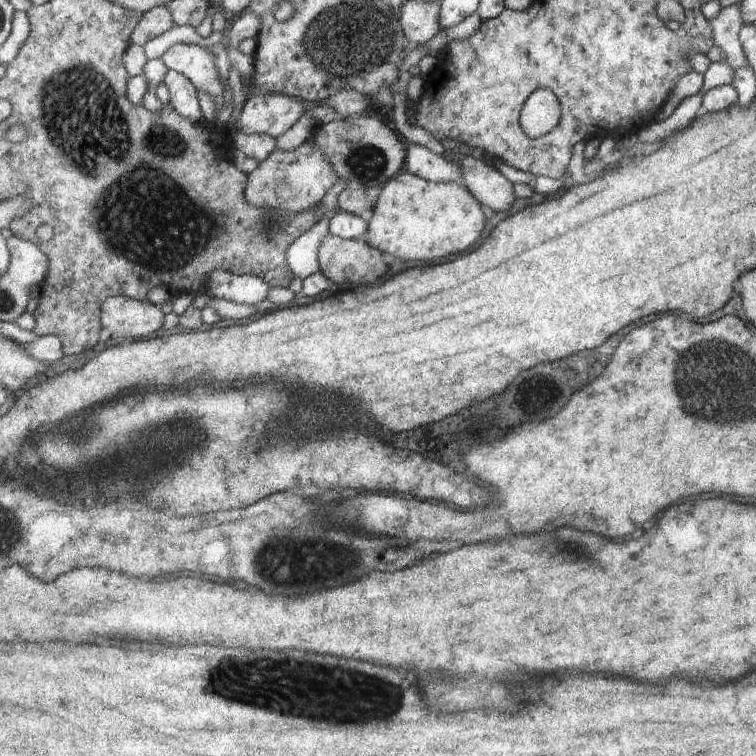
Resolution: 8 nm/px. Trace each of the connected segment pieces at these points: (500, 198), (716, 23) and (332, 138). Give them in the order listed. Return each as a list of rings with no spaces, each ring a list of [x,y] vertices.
[[[459,156],[453,164],[458,164],[463,172],[466,188],[481,205],[487,205],[497,212],[511,210],[515,204],[515,190],[507,177],[492,165],[485,164],[470,156]]]
[[[737,2],[719,10],[719,14],[709,20],[711,42],[715,48],[721,50],[723,61],[727,62],[732,70],[748,66],[738,40],[742,25]]]
[[[349,118],[320,125],[313,130],[311,137],[314,138],[313,144],[317,144],[331,160],[337,177],[345,180],[348,186],[383,188],[403,171],[405,156],[408,156],[397,134],[381,120],[371,118]]]

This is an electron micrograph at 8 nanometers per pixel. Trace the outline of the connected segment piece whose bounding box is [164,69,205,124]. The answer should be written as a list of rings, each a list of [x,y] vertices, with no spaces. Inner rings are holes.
[[[169,69],[164,84],[171,94],[172,106],[185,120],[197,124],[205,119],[205,114],[201,110],[199,92],[189,78]]]

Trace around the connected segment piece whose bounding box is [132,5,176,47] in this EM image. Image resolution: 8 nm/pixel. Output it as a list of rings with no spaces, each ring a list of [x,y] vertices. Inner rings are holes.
[[[167,5],[157,6],[141,16],[140,24],[137,24],[136,31],[132,35],[132,44],[144,47],[147,42],[163,36],[175,26],[171,10]]]

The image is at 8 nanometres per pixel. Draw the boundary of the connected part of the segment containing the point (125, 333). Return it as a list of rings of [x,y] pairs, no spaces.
[[[118,295],[109,298],[101,308],[102,327],[121,342],[147,338],[159,332],[165,314],[159,305]]]

